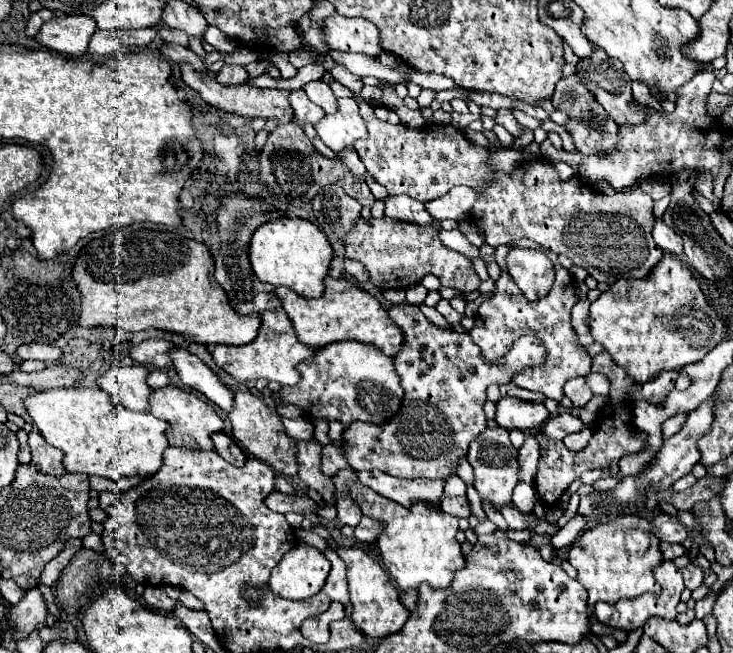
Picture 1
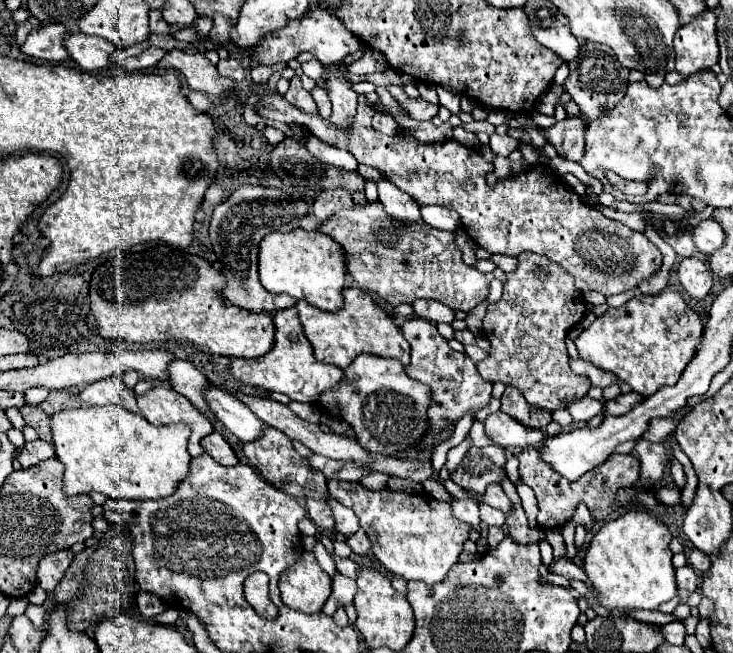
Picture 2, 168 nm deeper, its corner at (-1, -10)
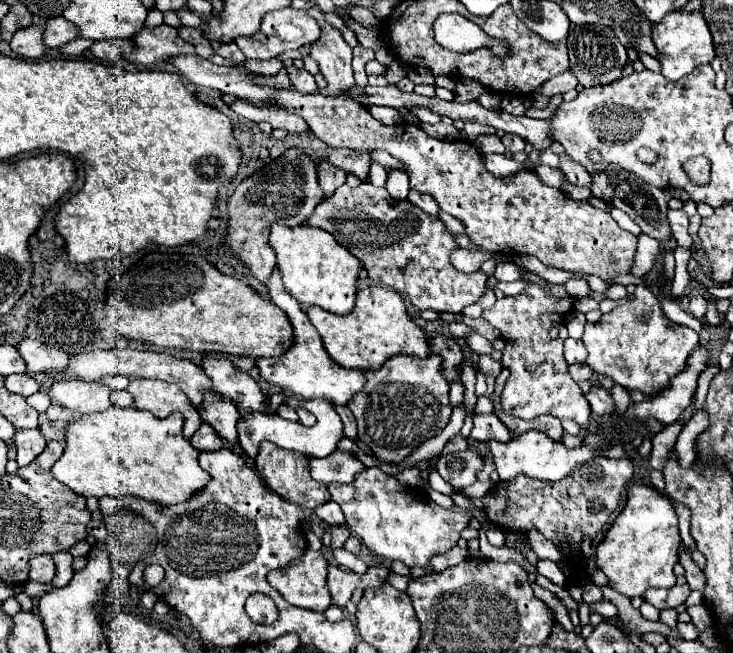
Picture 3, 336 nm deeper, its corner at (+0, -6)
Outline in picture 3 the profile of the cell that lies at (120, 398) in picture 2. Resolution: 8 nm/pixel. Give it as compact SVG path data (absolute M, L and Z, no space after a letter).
M57 381L49 387L47 395L61 407L77 415L101 413L111 407L111 389L87 381Z

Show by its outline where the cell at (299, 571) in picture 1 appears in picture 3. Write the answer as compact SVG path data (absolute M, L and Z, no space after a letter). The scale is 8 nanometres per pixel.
M307 549L305 555L283 569L269 571L267 581L281 597L301 609L323 613L331 605L327 587L327 559L321 551Z

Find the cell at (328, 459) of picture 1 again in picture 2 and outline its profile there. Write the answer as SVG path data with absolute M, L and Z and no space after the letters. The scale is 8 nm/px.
M266 427L262 437L256 439L254 443L242 445L242 451L248 457L250 465L256 467L260 471L260 475L268 483L272 483L276 489L280 489L280 491L284 491L296 499L304 499L304 497L324 499L324 493L326 493L324 473L312 469L308 459L304 459L296 453L296 449L292 447L292 441L286 439L286 435L282 435L282 431L274 431L274 427Z

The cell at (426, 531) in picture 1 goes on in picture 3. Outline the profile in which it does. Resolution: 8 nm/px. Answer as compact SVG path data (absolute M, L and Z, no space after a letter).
M367 465L367 471L357 475L351 485L329 483L329 493L339 503L349 531L359 537L369 551L391 561L403 561L407 567L427 567L433 555L445 553L457 545L459 533L467 527L469 515L457 507L447 511L433 503L421 489L403 487L395 477L385 475L377 465Z

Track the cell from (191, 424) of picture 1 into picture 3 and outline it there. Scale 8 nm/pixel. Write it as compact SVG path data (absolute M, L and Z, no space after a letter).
M135 379L127 385L127 391L133 395L133 407L151 411L155 417L167 417L173 411L181 411L185 415L183 435L191 439L193 431L203 423L199 413L193 411L189 397L173 383L151 381L151 379Z

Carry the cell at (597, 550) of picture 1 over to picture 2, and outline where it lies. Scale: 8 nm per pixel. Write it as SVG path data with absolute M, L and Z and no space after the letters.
M628 511L626 515L606 521L592 537L586 555L584 555L584 573L594 587L596 601L600 607L612 611L618 609L622 613L636 611L636 609L658 609L662 603L670 601L676 595L676 575L672 565L672 551L668 549L672 535L668 527L646 511Z

